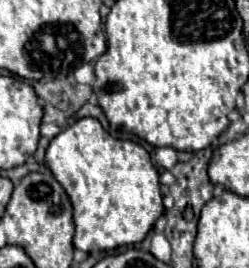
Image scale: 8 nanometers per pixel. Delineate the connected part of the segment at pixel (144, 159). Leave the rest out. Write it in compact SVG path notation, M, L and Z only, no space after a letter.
M80 118L46 148L46 168L66 190L74 210L74 248L82 252L138 244L164 214L160 180L150 154L136 142L112 138L96 118Z

